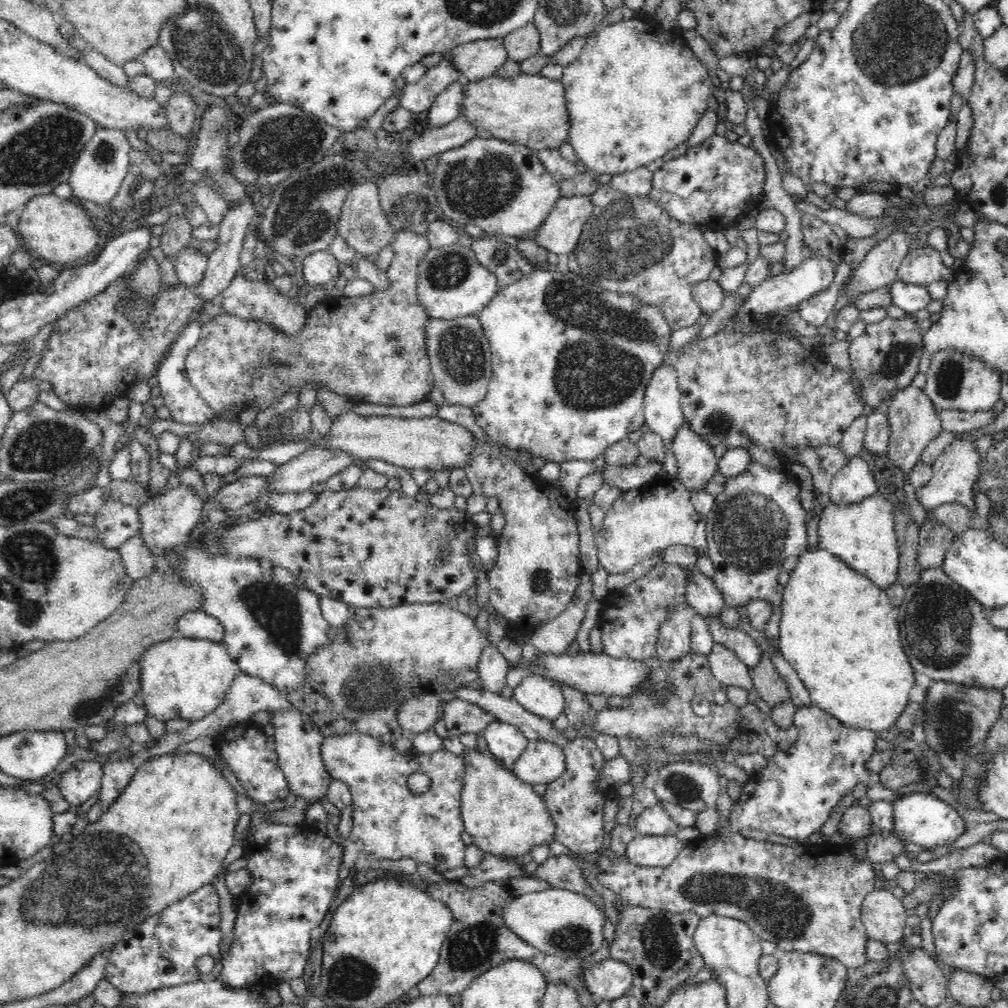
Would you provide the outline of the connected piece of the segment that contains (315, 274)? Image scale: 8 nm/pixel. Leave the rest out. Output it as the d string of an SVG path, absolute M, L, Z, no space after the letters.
M316 252L303 259L302 278L310 289L318 288L338 276L336 258L326 252Z

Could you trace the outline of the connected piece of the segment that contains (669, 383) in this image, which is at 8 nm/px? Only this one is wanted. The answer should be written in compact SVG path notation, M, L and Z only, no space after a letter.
M665 357L664 361L658 368L654 368L652 376L646 386L645 396L643 400L643 411L645 414L645 424L649 426L649 430L659 434L664 442L667 444L667 457L663 464L665 472L672 478L678 479L678 463L676 457L670 449L670 444L678 432L678 428L682 426L682 422L686 419L682 405L680 404L681 393L679 392L679 382L677 379L677 372L675 371L674 364L668 362L669 357Z

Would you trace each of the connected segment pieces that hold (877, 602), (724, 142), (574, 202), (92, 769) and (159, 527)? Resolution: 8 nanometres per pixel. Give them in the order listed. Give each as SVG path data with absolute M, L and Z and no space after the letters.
M815 548L813 551L806 551L799 556L797 565L789 573L789 581L784 586L782 600L782 620L780 622L780 639L779 653L798 673L798 677L808 689L812 704L822 709L824 712L833 716L834 719L846 726L852 726L858 729L870 730L877 733L892 727L900 718L906 705L909 703L908 694L914 686L913 668L910 668L910 662L902 650L902 642L900 642L900 622L895 620L892 611L895 608L884 589L880 589L866 575L857 573L851 569L846 563L842 562L837 556L830 554L828 551Z
M714 134L697 146L690 147L677 158L668 158L663 166L653 172L653 180L648 197L672 219L693 224L705 231L712 229L725 231L738 226L740 220L757 208L757 201L763 195L766 170L764 160L753 146L742 146L729 142L725 136Z
M589 196L558 197L546 220L536 228L534 242L557 256L570 254L594 208Z
M80 761L62 774L59 789L69 804L80 806L96 795L101 778L102 765L97 761Z
M182 483L177 488L149 499L145 505L137 508L141 519L141 537L144 544L151 550L153 558L156 557L156 554L172 552L180 544L194 543L190 540L190 532L200 524L205 524L202 506L204 506L204 502L199 494L187 484Z

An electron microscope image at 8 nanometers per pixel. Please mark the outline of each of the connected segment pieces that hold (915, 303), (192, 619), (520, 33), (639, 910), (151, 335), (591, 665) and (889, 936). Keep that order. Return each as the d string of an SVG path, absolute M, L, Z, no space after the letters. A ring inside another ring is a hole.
M897 279L891 284L892 303L907 314L927 308L932 298L926 285L905 283Z
M202 611L186 612L177 621L176 637L208 639L220 643L223 636L222 624Z
M533 22L513 30L503 39L508 58L512 61L523 61L539 53L541 38L539 30Z
M619 900L618 907L622 908L622 910L621 915L618 916L619 924L615 930L614 942L609 946L610 958L630 967L633 984L630 994L638 999L642 1007L648 1005L661 1007L669 999L672 986L676 986L679 982L684 982L690 976L696 976L702 970L704 961L702 961L702 957L693 941L695 928L701 918L688 911L685 913L673 913L642 907L623 907Z
M247 198L247 201L244 201L240 206L237 206L235 209L228 211L224 218L222 218L222 222L220 222L219 226L219 237L217 240L217 248L209 255L209 263L207 269L204 272L204 276L202 276L202 280L196 284L196 286L186 286L181 282L178 284L172 284L168 288L163 288L160 284L160 290L158 290L158 294L156 296L150 296L150 298L141 298L141 296L137 296L137 292L133 290L133 284L131 284L132 274L129 276L120 276L120 278L116 278L113 280L102 290L102 292L98 292L96 296L90 296L90 298L86 298L86 300L82 300L79 304L76 304L74 308L70 308L66 314L62 314L58 320L52 323L52 329L50 331L49 337L46 341L45 348L42 350L37 366L33 373L34 379L38 381L44 380L44 382L49 382L52 387L54 387L54 393L58 395L60 400L67 405L76 406L78 410L82 409L90 409L97 410L98 412L104 412L107 408L110 407L111 403L117 398L124 398L126 394L129 392L130 387L136 384L140 384L140 382L148 382L152 375L157 372L157 366L160 364L160 360L166 356L170 346L174 344L175 340L179 336L181 330L187 326L188 323L194 322L195 319L199 318L202 315L202 308L207 303L210 302L215 296L218 294L222 294L224 290L230 286L231 280L236 276L236 270L238 270L240 264L239 256L241 251L243 250L243 240L244 234L246 234L246 230L248 230L248 225L255 224L257 220L257 212L255 202L252 202L252 199ZM128 307L132 307L134 311L140 307L140 309L146 309L148 311L148 316L146 316L146 322L135 322L135 318L131 318L131 316L127 316L127 312L125 310Z
M568 649L560 654L556 653L542 653L539 654L534 661L520 659L518 664L510 667L513 669L526 669L528 674L545 676L547 679L556 681L560 685L568 686L570 688L591 694L605 694L605 696L612 696L612 694L620 694L620 696L628 696L634 688L641 689L642 684L648 680L650 673L646 671L646 664L642 661L634 661L628 658L613 658L604 653L595 653L591 650L582 652L578 650L576 654L570 654Z
M872 890L861 907L861 921L868 938L896 945L908 932L906 907L890 891Z

